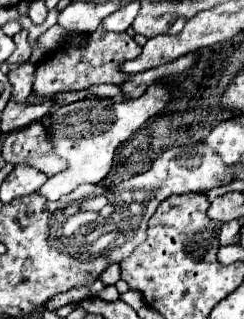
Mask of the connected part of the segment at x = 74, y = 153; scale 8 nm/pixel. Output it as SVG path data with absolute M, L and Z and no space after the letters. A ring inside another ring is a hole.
M158 83L154 87L150 87L140 99L134 101L116 101L116 99L84 99L72 105L62 105L62 107L54 107L54 111L50 111L50 139L54 141L54 153L68 159L68 169L50 177L42 187L40 187L40 195L44 195L50 201L60 199L62 195L72 193L78 185L82 183L100 183L110 167L112 167L112 159L116 149L134 133L138 131L150 117L158 115L172 99L174 93L174 85L166 85L166 83Z

